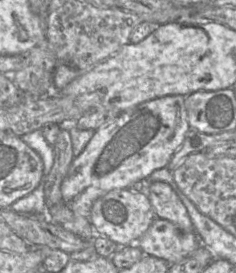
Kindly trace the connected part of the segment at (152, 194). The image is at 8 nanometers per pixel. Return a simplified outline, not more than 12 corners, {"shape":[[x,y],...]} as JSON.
{"shape":[[151,183],[156,218],[195,232],[186,207],[169,184]]}

